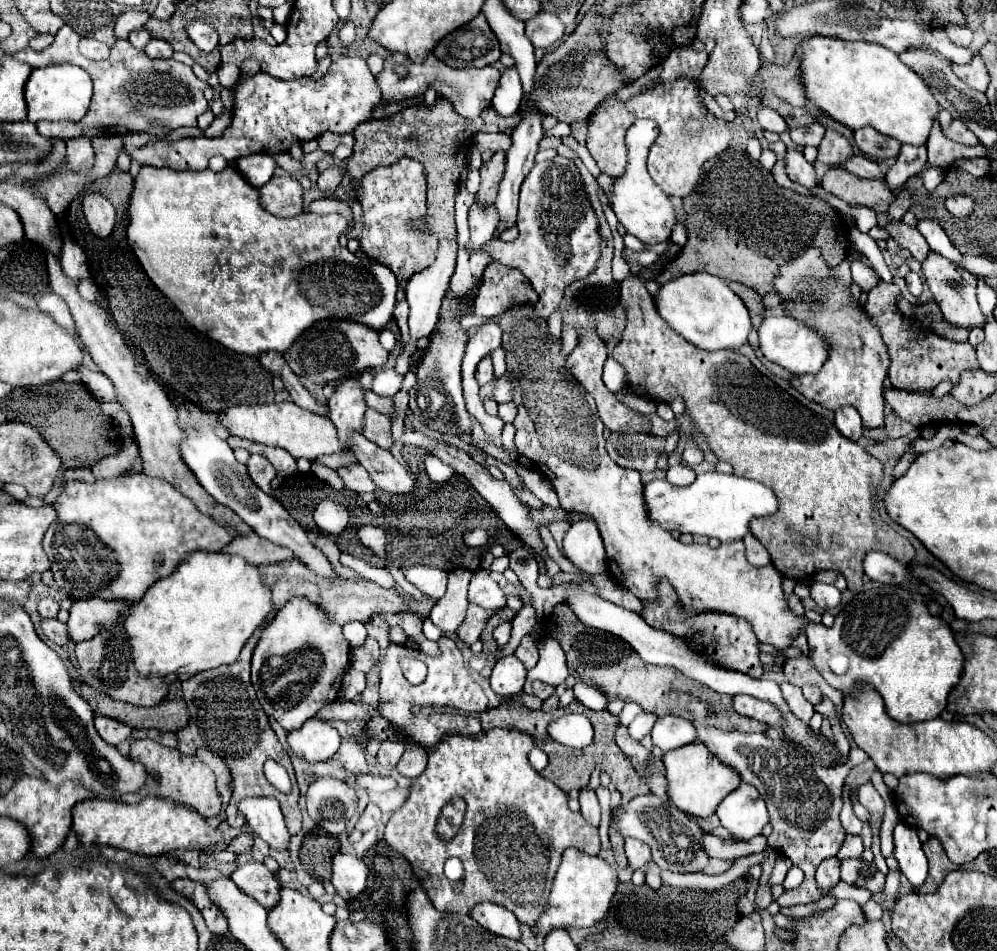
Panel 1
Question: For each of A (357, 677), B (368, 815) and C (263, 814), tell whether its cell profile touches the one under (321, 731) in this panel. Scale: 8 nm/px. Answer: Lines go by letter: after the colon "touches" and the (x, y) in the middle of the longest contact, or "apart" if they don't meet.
A: apart
B: apart
C: apart

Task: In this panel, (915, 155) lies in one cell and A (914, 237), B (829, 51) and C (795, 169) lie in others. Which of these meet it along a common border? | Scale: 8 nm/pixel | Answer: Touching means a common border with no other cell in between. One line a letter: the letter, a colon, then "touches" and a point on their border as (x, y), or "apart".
A: apart
B: touches (913, 145)
C: apart

